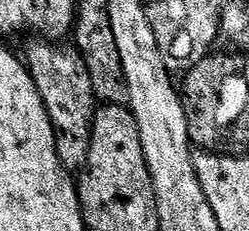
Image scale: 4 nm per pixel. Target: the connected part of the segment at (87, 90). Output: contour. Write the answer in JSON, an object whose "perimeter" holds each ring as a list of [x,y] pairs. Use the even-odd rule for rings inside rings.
{"perimeter":[[[38,43],[34,47],[38,53],[34,55],[34,65],[29,68],[38,94],[50,116],[54,128],[54,146],[56,155],[60,159],[63,169],[73,171],[83,168],[86,152],[90,146],[90,122],[96,108],[94,88],[90,76],[86,73],[86,66],[82,64],[81,56],[77,52],[61,53],[58,47],[48,43]]]}

